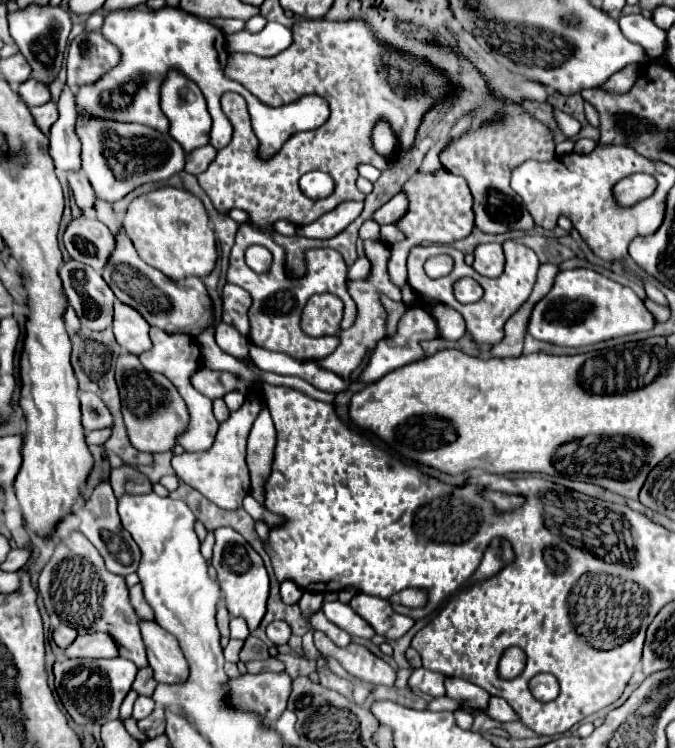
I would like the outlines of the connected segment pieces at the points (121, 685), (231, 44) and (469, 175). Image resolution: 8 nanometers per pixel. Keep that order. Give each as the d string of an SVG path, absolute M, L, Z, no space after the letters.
M76 658L76 660L62 660L54 664L56 676L56 692L74 718L76 724L106 724L110 720L120 718L120 704L126 698L128 690L132 688L136 666L126 658L112 658L112 660L90 660L90 658Z
M268 22L262 32L258 34L248 34L248 32L236 32L228 36L228 48L230 52L252 52L262 58L272 58L280 54L288 44L292 42L290 28L278 24L278 22Z
M508 106L504 124L464 134L440 154L440 160L448 172L466 178L474 196L476 228L486 234L504 234L508 230L532 230L536 226L520 196L510 188L512 170L526 160L552 160L552 156L556 156L552 132L536 118L524 114L520 106Z

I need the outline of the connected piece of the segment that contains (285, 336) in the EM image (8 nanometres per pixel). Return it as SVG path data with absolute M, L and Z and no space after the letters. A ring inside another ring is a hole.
M242 224L238 228L238 234L236 234L236 244L232 247L230 262L238 262L238 264L230 264L226 280L252 294L254 302L248 310L248 318L250 318L250 336L248 338L250 338L252 344L256 344L260 348L284 352L284 354L290 354L292 358L298 358L298 360L322 360L336 350L336 344L340 344L340 340L336 336L312 338L312 336L304 334L304 330L300 328L302 310L304 310L304 306L306 306L306 302L312 294L332 292L332 294L342 298L342 302L344 302L344 324L342 324L342 328L350 328L352 322L356 320L356 304L346 290L348 268L346 268L342 256L332 248L308 250L306 252L306 266L308 266L306 274L302 278L290 278L288 272L286 272L286 266L284 266L284 250L274 242L270 232L260 230L256 226L250 226L250 224ZM250 244L264 244L272 252L274 262L272 262L272 268L268 272L254 274L252 270L248 270L244 255Z

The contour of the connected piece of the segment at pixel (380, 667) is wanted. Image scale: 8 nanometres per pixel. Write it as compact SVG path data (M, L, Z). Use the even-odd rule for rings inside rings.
M314 630L314 644L322 656L336 658L346 672L350 672L354 678L362 682L382 686L394 686L396 682L396 672L392 670L392 666L376 658L370 650L366 650L360 644L348 644L340 648L324 632L318 630Z

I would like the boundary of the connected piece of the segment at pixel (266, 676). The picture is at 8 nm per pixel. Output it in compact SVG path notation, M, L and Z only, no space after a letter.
M260 672L256 676L244 674L228 684L232 688L232 704L260 712L268 726L274 726L286 710L292 690L292 678L286 672Z

